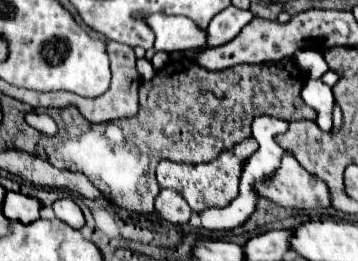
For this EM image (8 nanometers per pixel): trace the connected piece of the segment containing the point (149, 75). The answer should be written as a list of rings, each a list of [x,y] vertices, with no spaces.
[[[137,59],[137,71],[139,71],[139,75],[141,75],[145,81],[153,79],[155,73],[157,73],[155,67],[153,67],[153,63],[147,61],[147,59]]]

